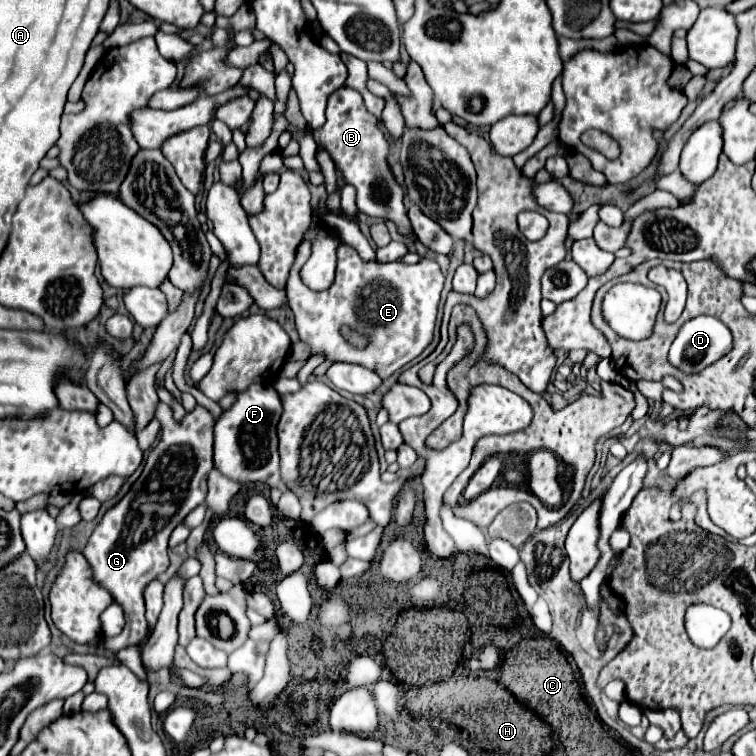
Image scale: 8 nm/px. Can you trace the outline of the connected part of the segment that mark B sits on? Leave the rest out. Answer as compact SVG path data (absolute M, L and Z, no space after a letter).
M341 88L329 96L327 102L327 122L323 128L315 130L315 142L323 144L331 154L333 162L341 168L345 182L357 188L357 208L373 218L393 220L401 234L413 238L409 218L405 214L403 188L395 182L393 174L387 166L389 138L377 128L377 118L367 112L363 98L357 90Z

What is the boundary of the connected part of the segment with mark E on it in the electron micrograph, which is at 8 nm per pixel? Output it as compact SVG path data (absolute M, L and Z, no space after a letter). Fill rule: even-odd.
M303 240L297 248L285 292L297 320L299 336L311 346L311 354L323 352L327 360L333 362L361 364L377 372L381 378L387 378L425 350L433 338L437 304L445 280L437 262L429 258L419 264L363 262L355 248L341 242L337 246L335 282L327 290L315 292L309 290L299 276L309 256L311 242ZM343 326L351 326L355 332L365 334L369 344L357 348L345 342L341 336Z

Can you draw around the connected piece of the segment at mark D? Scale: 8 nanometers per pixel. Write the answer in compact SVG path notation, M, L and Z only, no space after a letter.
M715 316L685 322L671 344L669 362L683 372L699 372L731 348L731 332Z

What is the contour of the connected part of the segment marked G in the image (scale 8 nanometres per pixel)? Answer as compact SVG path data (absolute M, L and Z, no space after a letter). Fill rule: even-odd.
M159 402L157 420L161 422L161 438L149 450L139 480L135 480L129 492L105 512L105 516L95 526L83 550L93 568L95 580L103 588L107 588L113 594L113 600L117 602L111 604L101 614L103 636L113 638L103 638L99 644L101 648L111 650L115 654L123 648L137 646L145 640L149 632L143 606L145 586L169 568L169 556L167 556L169 534L177 524L185 520L185 516L195 506L199 506L205 500L207 472L213 466L215 416L207 408L197 406L193 412L185 414L183 420L175 420L171 408ZM123 610L125 610L125 628L123 628Z

